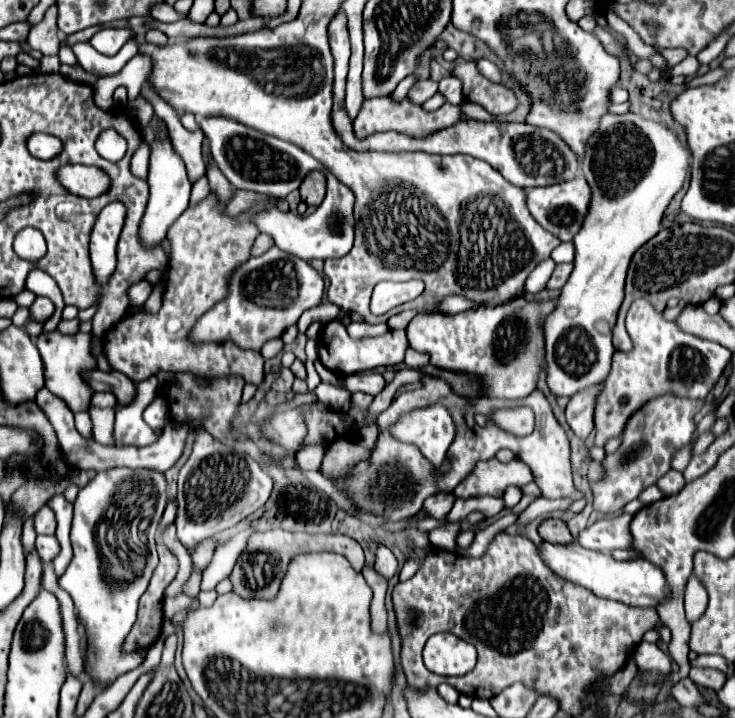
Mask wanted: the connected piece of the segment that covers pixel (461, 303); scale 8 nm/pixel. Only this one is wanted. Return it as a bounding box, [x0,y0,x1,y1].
[438,296,480,314]

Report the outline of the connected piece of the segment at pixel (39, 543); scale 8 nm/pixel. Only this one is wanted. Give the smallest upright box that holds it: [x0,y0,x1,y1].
[36,536,60,562]

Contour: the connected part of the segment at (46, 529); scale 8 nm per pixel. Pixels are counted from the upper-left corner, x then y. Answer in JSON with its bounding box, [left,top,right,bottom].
[34,506,56,534]

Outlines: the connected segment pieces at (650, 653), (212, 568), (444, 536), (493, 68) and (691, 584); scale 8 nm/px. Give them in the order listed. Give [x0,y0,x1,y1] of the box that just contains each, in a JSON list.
[[634,642,672,674],[202,526,255,590],[428,522,462,550],[476,60,500,84],[686,574,708,622]]

